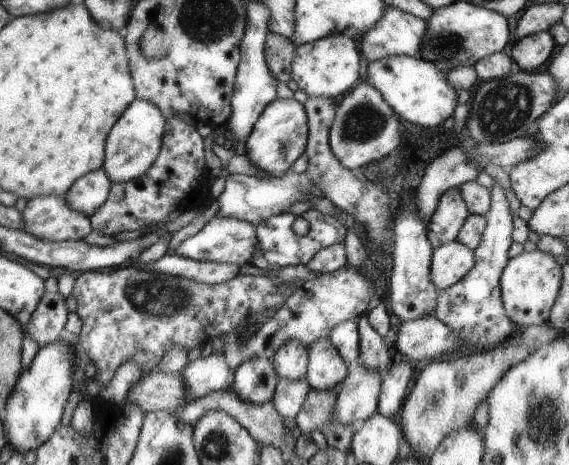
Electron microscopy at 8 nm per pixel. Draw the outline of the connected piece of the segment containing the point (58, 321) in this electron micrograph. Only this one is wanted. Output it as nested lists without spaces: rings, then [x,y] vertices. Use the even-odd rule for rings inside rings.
[[[45,292],[26,322],[26,334],[41,347],[63,337],[68,310],[59,292]]]

